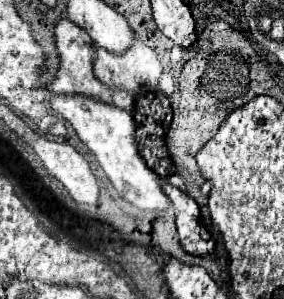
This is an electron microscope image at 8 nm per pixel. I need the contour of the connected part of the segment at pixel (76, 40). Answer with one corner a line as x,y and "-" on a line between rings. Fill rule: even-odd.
60,19
56,25
56,47
60,51
60,69
58,69
54,83
48,87
52,93
86,95
94,101
122,107
124,111
132,111
134,99
130,95
126,95
126,91
110,91
108,87
102,87
102,83
98,83
94,69
92,69
92,63
96,59
96,47
94,47
94,41
90,41
90,35
86,35
86,31
82,31
80,27
74,27
74,23
68,23
68,19

